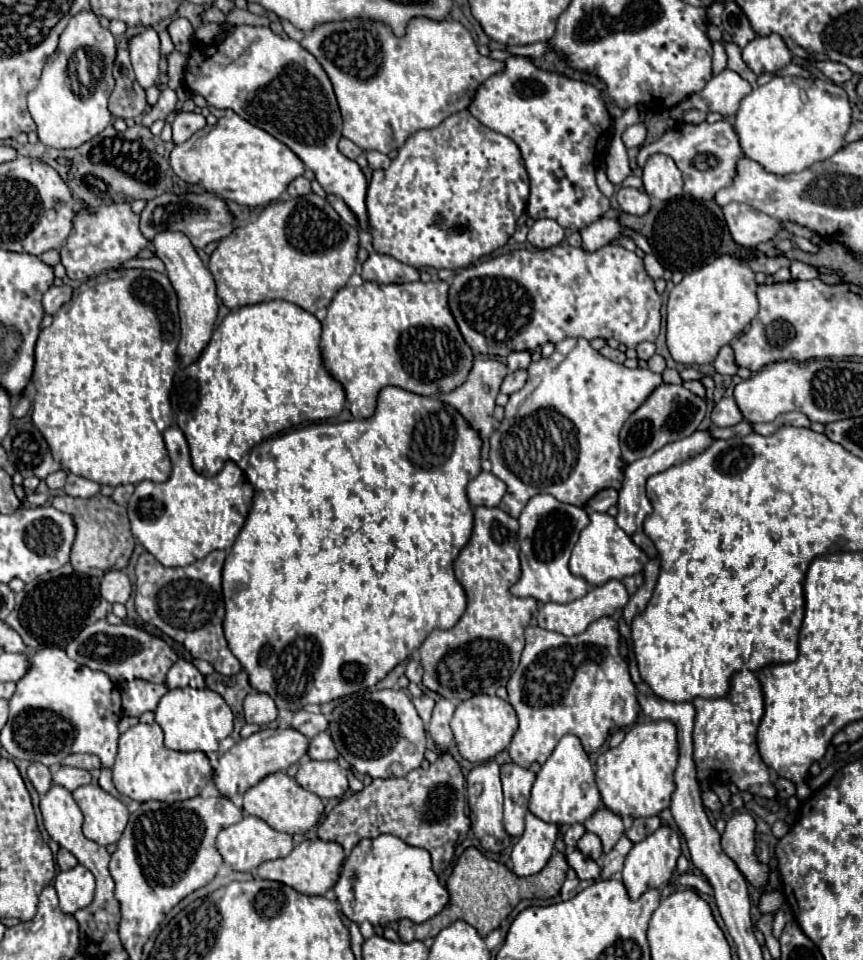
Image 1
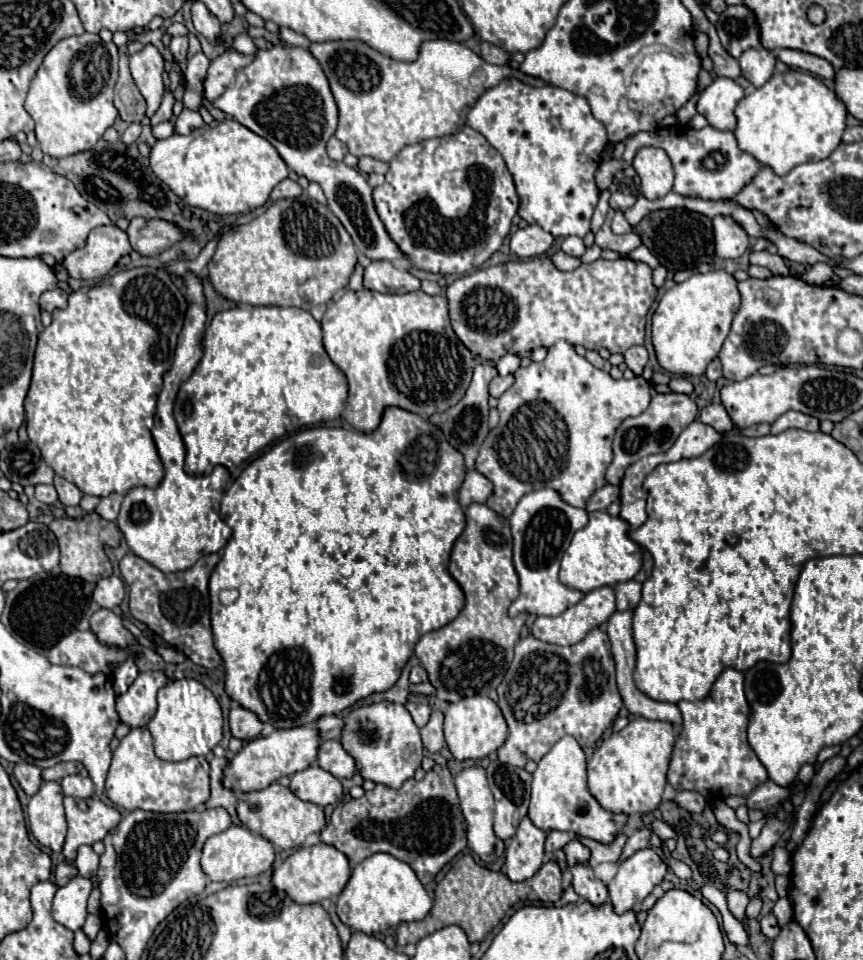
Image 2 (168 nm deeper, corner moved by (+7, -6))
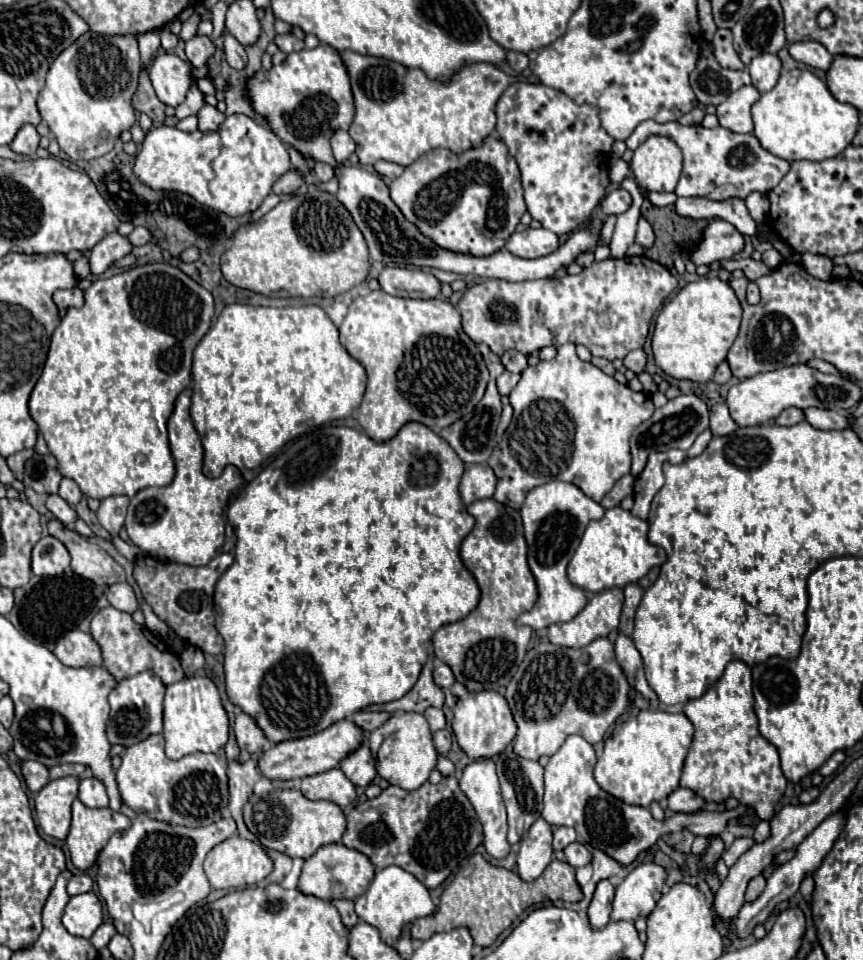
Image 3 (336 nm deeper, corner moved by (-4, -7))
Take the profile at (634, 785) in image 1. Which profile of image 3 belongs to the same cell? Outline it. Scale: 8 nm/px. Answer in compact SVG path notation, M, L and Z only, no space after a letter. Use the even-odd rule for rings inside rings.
M641 710L637 718L631 718L617 726L613 734L605 740L605 750L595 766L595 780L597 784L609 792L611 796L623 800L625 804L635 804L649 808L651 802L663 802L669 794L679 786L683 760L687 756L689 744L693 740L693 724L685 714L669 714L665 710Z

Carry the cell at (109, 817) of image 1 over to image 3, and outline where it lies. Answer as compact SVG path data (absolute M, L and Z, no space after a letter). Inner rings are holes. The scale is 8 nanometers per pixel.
M73 802L73 822L71 832L65 840L71 862L79 870L87 870L95 864L97 852L105 848L107 840L119 832L127 830L131 826L131 820L115 812L111 808L87 808L83 802Z

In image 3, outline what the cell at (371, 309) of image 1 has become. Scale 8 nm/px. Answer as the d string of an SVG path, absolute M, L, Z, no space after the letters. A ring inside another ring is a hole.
M383 290L369 292L351 302L349 312L339 326L339 338L345 350L363 364L367 372L367 392L359 406L357 422L375 442L393 438L405 422L421 422L429 428L447 428L467 412L471 412L485 394L489 372L479 348L465 336L461 314L441 298L411 300L397 298Z

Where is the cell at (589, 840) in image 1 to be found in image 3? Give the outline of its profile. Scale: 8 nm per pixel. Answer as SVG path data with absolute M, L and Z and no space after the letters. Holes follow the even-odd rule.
M573 842L573 844L569 844L565 850L565 856L567 856L567 862L573 866L573 868L579 868L579 866L585 866L585 864L589 864L591 862L591 852L583 846L583 844L579 844L579 842Z

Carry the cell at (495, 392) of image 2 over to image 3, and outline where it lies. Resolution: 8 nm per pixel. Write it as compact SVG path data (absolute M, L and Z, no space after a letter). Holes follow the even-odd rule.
M503 372L503 374L497 378L497 388L499 388L499 392L501 392L503 396L507 396L507 394L515 388L517 380L519 380L519 376L515 376L515 374L511 374L511 372Z

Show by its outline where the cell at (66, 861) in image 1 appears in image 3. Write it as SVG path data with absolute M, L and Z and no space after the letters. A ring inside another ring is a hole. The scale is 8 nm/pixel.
M79 872L79 874L75 874L75 876L69 880L67 892L69 892L69 896L73 896L73 894L83 894L83 892L89 892L91 886L93 886L91 876L85 874L85 872Z

